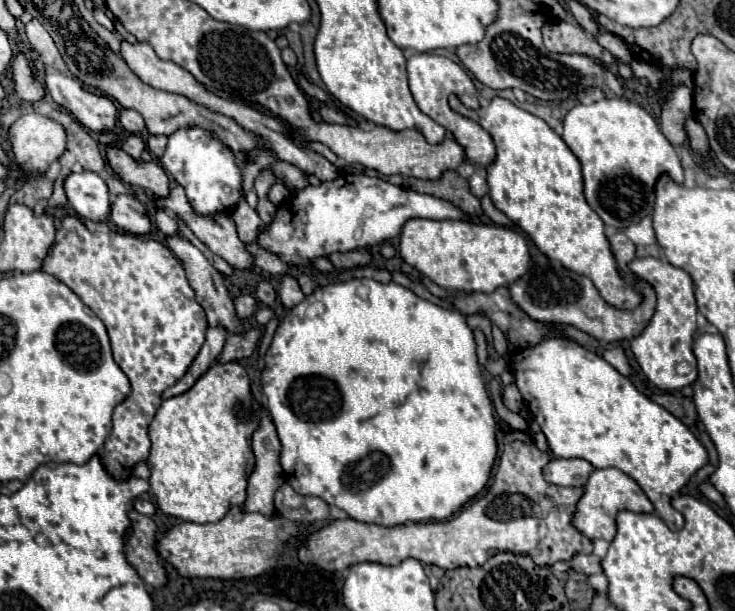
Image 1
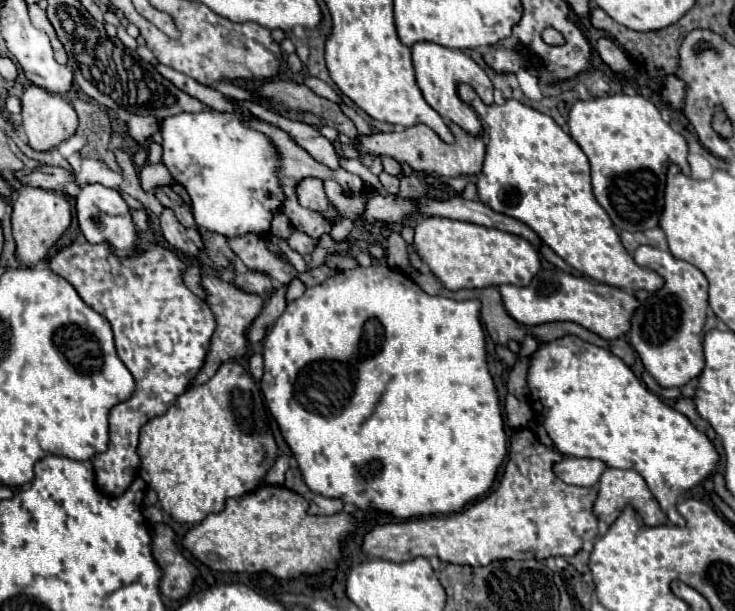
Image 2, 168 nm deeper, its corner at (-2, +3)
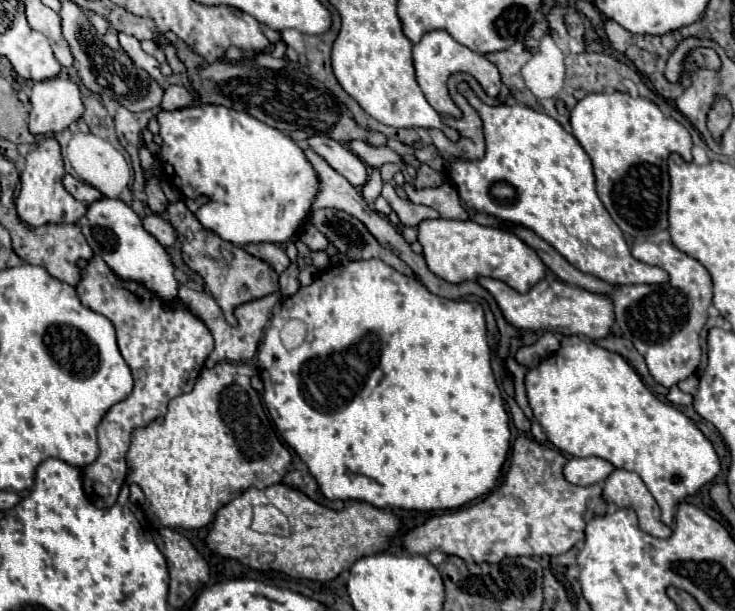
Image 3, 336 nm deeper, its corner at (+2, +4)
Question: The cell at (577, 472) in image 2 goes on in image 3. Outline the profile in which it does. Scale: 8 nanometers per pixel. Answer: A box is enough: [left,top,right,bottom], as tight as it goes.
[563,456,615,486]

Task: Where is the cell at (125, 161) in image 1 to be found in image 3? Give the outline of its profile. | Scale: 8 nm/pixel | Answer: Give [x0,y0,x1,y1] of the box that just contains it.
[167,200,279,324]

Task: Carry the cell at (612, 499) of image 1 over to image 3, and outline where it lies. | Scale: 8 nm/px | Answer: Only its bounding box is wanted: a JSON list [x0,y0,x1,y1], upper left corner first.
[603,470,673,538]

